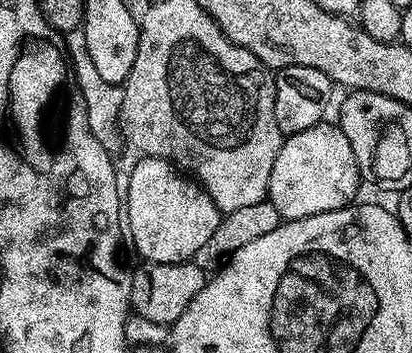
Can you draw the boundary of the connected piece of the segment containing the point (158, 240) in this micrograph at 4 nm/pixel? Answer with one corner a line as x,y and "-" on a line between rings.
142,157
137,161
139,163
130,171
130,180
124,183
124,223
128,228
128,239
134,242
135,249
148,263
184,263
193,260
196,249
207,244
212,233
216,233
223,212
219,211
203,187
167,159

